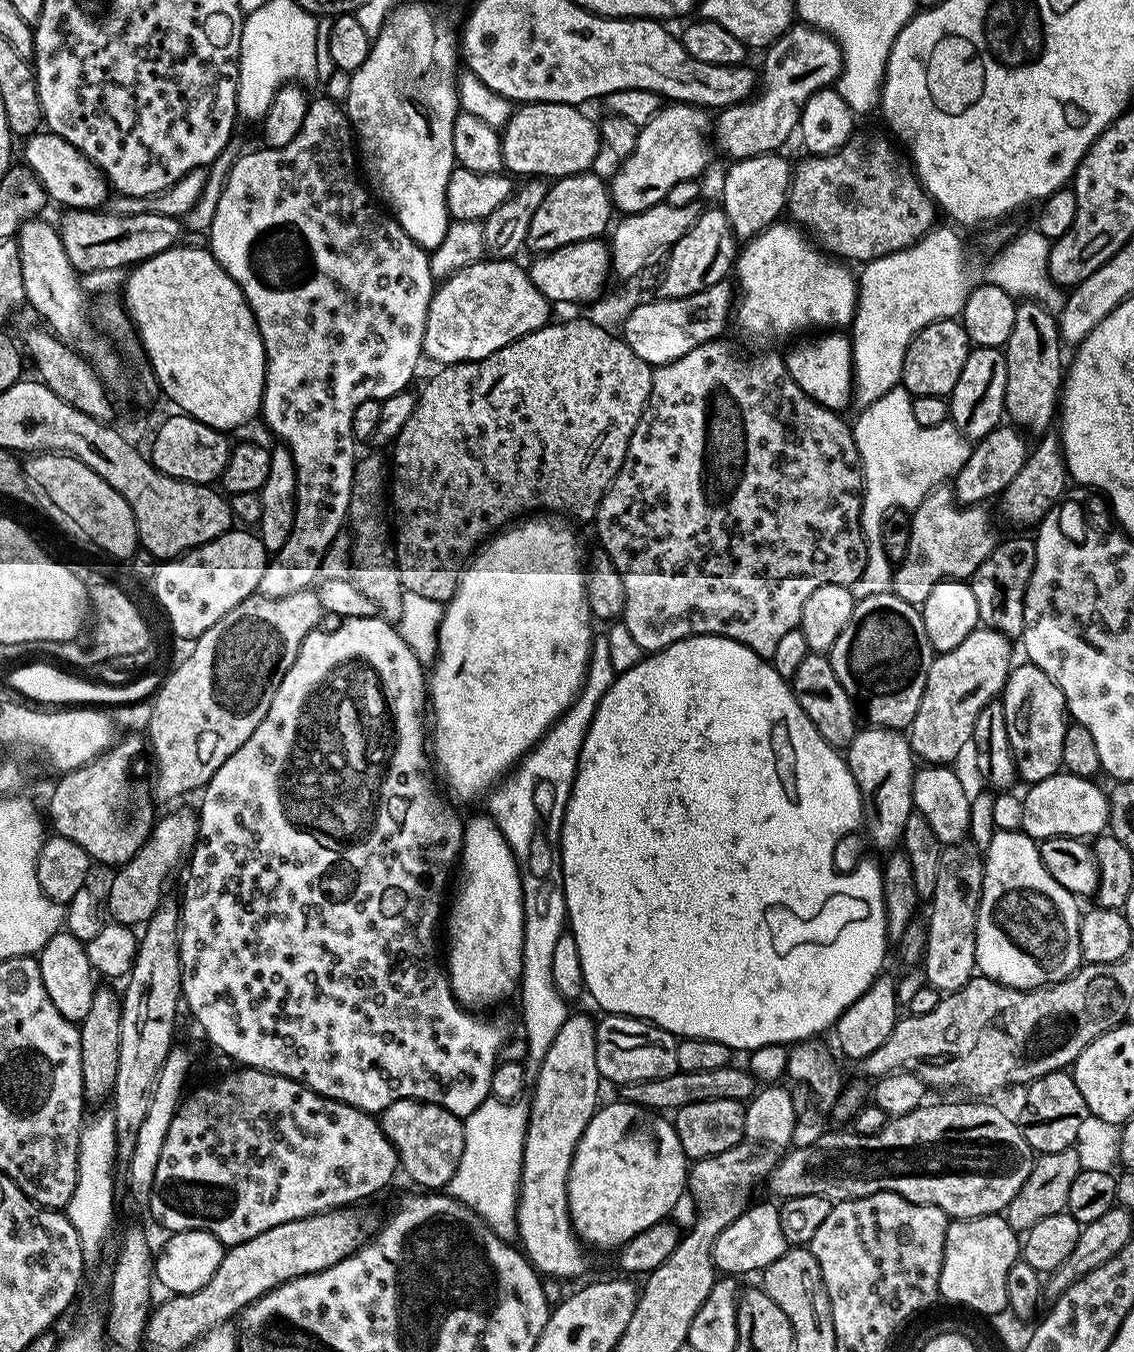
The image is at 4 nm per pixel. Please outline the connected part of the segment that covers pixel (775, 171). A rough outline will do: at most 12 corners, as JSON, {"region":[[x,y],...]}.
{"region":[[779,153],[733,161],[720,204],[752,239],[783,215],[792,173]]}

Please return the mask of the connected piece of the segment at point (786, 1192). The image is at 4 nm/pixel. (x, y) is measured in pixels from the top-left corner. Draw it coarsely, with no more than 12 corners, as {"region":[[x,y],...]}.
{"region":[[992,1102],[925,1103],[777,1161],[781,1199],[1003,1213],[1034,1163]]}

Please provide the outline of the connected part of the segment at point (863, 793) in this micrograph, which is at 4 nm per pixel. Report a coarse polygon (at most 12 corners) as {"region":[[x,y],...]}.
{"region":[[864,726],[846,759],[862,832],[895,849],[914,815],[911,739]]}

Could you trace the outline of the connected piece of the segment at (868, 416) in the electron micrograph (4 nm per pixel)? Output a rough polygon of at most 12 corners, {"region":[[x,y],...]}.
{"region":[[891,388],[852,437],[864,474],[868,561],[855,600],[892,587],[884,517],[951,481],[973,445],[949,422],[918,426]]}

